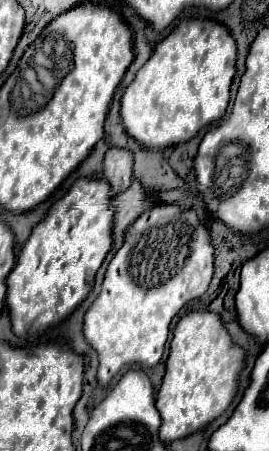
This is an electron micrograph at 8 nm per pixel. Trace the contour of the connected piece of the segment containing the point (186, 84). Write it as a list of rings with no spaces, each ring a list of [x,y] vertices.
[[[183,19],[137,71],[121,97],[127,133],[149,149],[167,149],[191,141],[205,125],[221,119],[229,105],[237,45],[225,25],[209,19]]]

